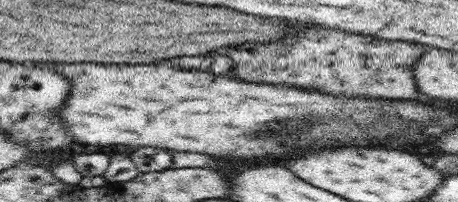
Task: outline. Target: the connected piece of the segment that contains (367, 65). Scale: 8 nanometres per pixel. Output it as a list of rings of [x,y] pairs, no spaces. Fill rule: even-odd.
[[[304,30],[304,34],[294,34],[292,38],[284,40],[273,40],[273,42],[248,42],[230,46],[227,53],[234,64],[234,76],[240,80],[248,82],[262,82],[262,66],[264,66],[264,82],[266,84],[290,84],[290,86],[300,86],[300,88],[310,88],[310,90],[320,90],[320,92],[330,92],[336,96],[374,96],[374,98],[416,98],[418,88],[414,80],[414,62],[422,56],[426,46],[422,44],[412,44],[404,40],[380,40],[380,38],[370,38],[370,36],[358,36],[342,30]]]

